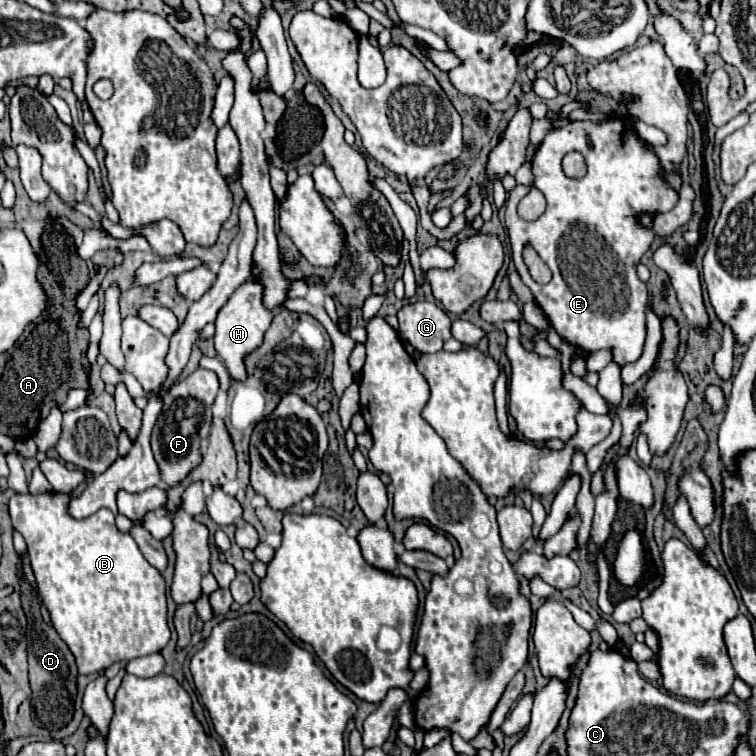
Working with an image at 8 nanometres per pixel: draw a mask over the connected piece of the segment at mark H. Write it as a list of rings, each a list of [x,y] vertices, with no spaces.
[[[245,282],[235,290],[235,294],[227,300],[227,306],[219,310],[219,316],[215,320],[215,352],[225,360],[225,366],[229,370],[229,376],[233,380],[245,380],[247,370],[245,370],[245,358],[263,344],[263,334],[269,328],[273,314],[263,306],[261,302],[263,290],[259,290],[257,282]]]

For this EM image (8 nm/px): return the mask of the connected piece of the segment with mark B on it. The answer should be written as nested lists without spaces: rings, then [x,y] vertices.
[[[55,492],[37,496],[13,494],[9,500],[9,514],[15,530],[29,546],[37,586],[49,608],[57,634],[75,654],[79,674],[93,674],[115,662],[129,662],[133,658],[161,652],[171,640],[163,576],[145,560],[131,534],[121,534],[117,530],[115,514],[111,514],[111,510],[103,508],[89,518],[77,520],[69,514],[69,500],[71,496]]]

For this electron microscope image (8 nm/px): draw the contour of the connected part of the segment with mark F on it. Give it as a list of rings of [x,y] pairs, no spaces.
[[[111,364],[101,366],[101,378],[105,384],[115,384],[115,382],[119,382],[119,378],[123,378],[123,382],[127,384],[129,394],[133,398],[137,398],[137,396],[149,398],[153,394],[161,396],[163,408],[159,414],[159,422],[155,424],[153,434],[151,434],[151,450],[153,450],[153,456],[157,460],[161,480],[165,482],[165,486],[181,484],[187,478],[187,474],[201,464],[203,450],[207,448],[207,438],[211,432],[211,420],[213,420],[211,406],[215,402],[217,390],[219,390],[217,374],[211,370],[205,370],[205,368],[197,368],[193,374],[187,376],[187,380],[173,384],[167,392],[163,392],[163,390],[143,392],[141,384],[135,380],[133,374],[127,374],[127,372],[119,374],[119,370],[115,370]]]

